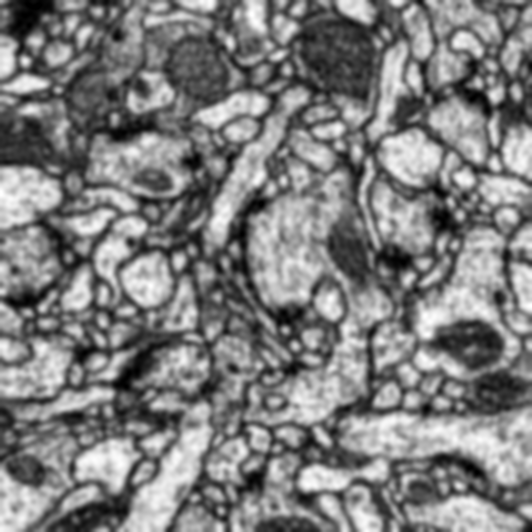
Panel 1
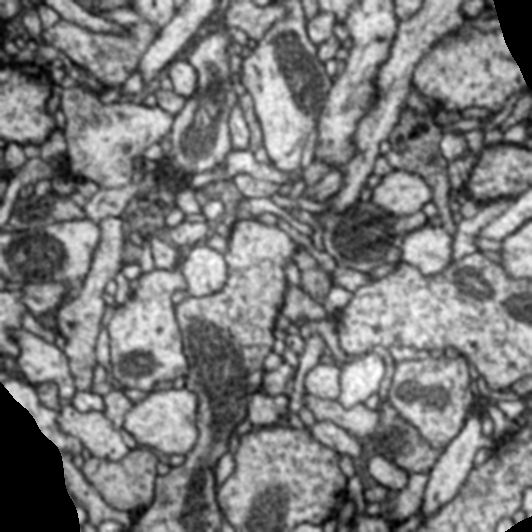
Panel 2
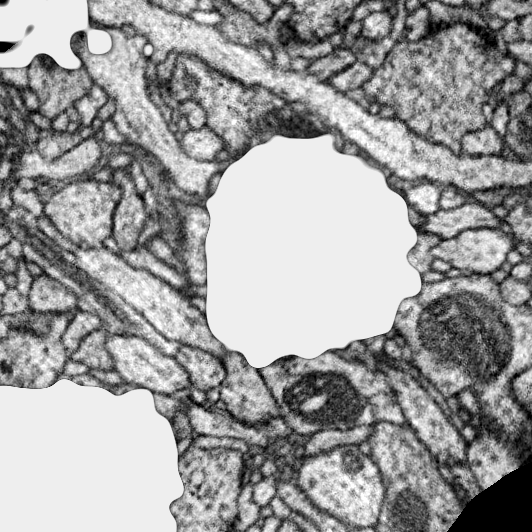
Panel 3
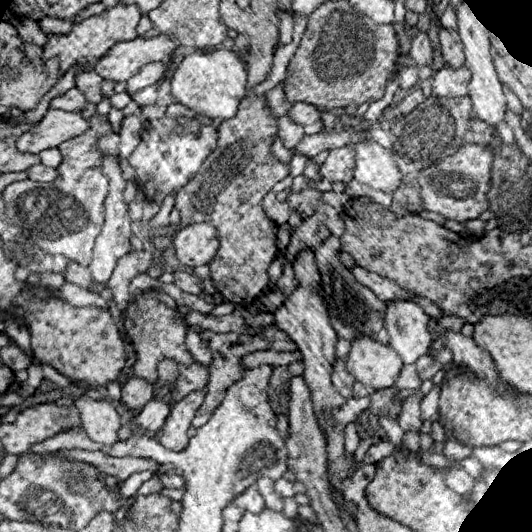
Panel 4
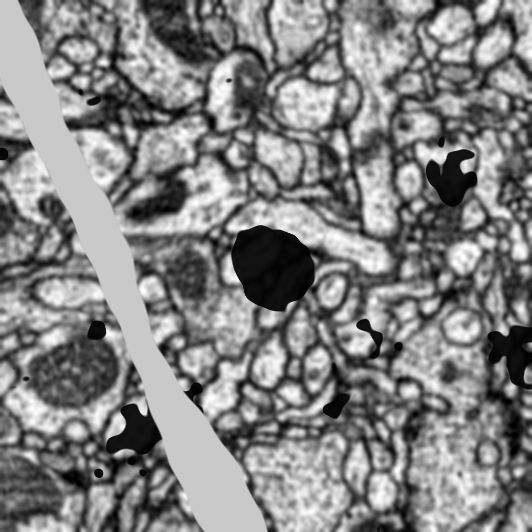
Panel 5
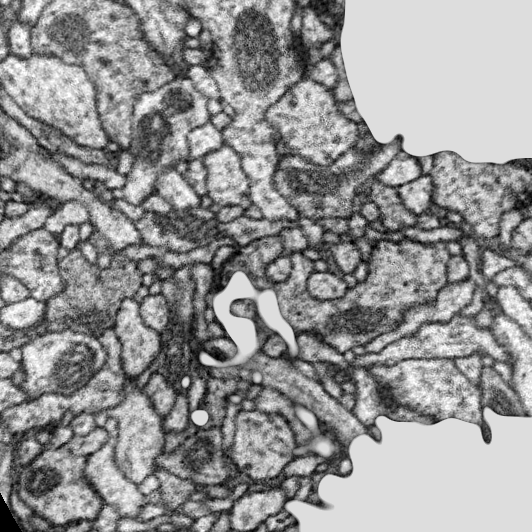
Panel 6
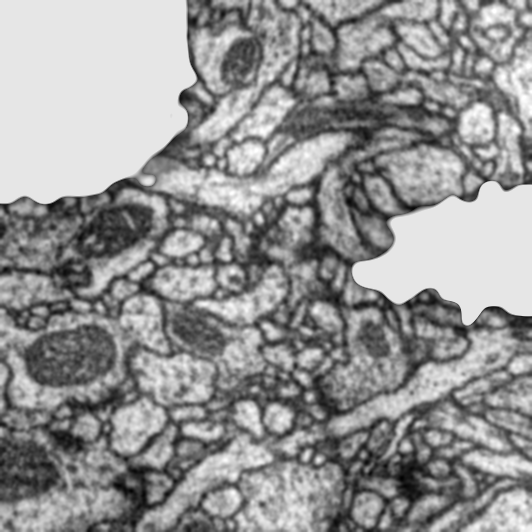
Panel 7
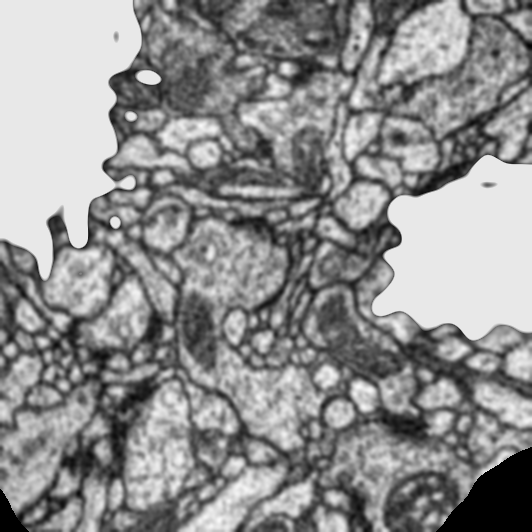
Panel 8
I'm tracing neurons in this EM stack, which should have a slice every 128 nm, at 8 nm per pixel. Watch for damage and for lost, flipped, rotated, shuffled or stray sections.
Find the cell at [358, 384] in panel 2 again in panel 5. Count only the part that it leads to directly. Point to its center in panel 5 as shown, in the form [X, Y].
[305, 105]

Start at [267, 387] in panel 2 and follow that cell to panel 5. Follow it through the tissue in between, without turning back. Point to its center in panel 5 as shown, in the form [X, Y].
[411, 83]

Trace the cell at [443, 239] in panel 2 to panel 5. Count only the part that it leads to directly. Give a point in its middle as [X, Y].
[152, 290]

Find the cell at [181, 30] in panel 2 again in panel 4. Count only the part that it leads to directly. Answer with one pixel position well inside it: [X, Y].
[100, 421]

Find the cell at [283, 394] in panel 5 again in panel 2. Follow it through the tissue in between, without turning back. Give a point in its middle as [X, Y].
[167, 100]

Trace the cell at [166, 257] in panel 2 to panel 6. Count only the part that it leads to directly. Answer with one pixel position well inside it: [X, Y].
[453, 299]

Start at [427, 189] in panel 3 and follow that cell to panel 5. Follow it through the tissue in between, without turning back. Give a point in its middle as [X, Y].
[249, 411]

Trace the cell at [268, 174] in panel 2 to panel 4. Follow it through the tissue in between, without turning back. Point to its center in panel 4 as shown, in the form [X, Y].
[197, 348]

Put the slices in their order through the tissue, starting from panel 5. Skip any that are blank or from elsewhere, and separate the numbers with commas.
5, 3, 7, 6, 8, 1, 4, 2

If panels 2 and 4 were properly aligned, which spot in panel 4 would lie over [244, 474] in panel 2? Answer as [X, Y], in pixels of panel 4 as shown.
[311, 59]

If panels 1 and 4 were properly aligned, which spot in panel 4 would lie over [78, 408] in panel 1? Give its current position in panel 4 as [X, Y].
[337, 499]

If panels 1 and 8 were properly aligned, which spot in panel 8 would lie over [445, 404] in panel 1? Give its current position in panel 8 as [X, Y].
[208, 494]

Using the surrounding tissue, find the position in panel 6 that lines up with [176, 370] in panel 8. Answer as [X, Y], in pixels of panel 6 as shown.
[357, 359]

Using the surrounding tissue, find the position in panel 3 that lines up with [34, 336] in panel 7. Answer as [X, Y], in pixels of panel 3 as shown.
[476, 387]

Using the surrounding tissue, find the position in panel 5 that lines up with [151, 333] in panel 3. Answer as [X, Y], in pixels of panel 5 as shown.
[325, 132]

